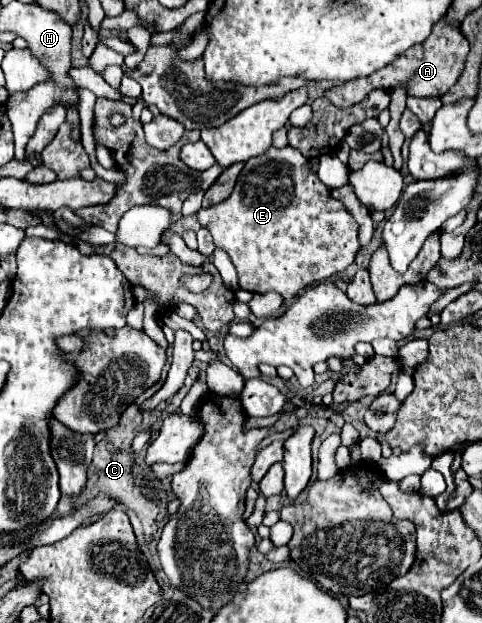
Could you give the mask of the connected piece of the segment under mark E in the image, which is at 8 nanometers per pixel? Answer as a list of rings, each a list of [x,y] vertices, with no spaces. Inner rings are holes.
[[[271,146],[265,154],[247,160],[233,194],[221,204],[201,208],[197,220],[213,236],[215,248],[229,254],[243,290],[275,290],[285,302],[305,286],[343,272],[361,250],[353,216],[311,172],[309,160],[291,146]]]

